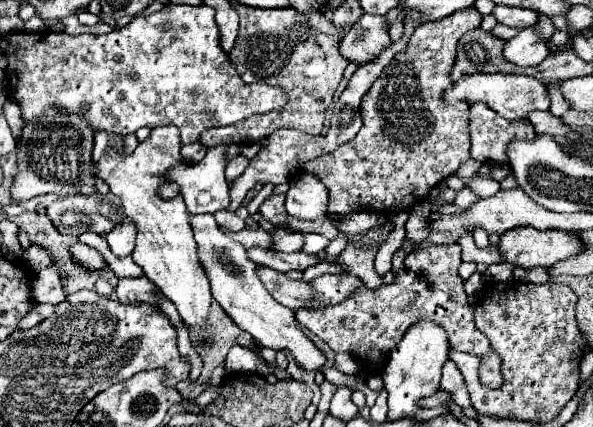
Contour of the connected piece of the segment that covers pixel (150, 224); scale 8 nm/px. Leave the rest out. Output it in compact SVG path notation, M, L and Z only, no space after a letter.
M175 125L155 127L151 135L137 145L133 153L119 153L117 147L105 147L101 159L95 163L99 177L109 185L111 193L123 201L125 215L137 227L137 245L133 249L133 261L143 267L147 279L151 279L167 299L175 303L183 323L191 331L199 331L199 345L209 349L213 343L213 327L209 323L211 287L205 269L197 255L197 243L193 227L189 223L189 211L183 195L163 199L159 189L169 183L165 177L173 167L181 165L181 137Z

